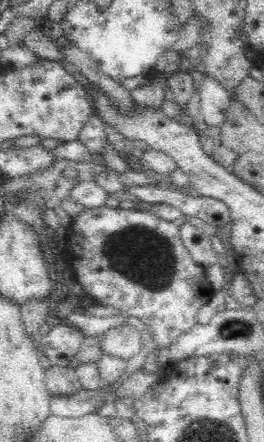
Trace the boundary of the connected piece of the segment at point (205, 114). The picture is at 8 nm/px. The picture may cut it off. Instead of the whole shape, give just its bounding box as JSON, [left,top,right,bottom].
[199,76,231,127]

